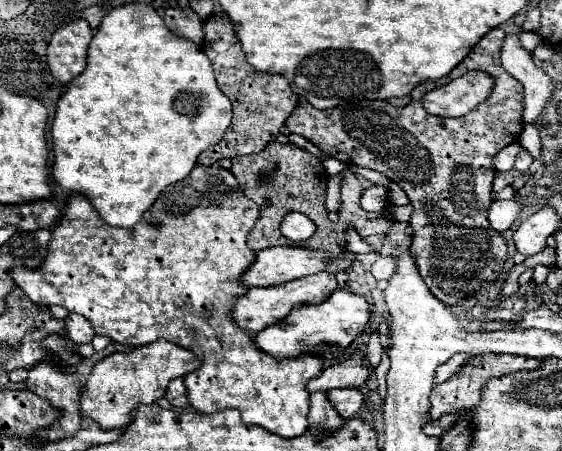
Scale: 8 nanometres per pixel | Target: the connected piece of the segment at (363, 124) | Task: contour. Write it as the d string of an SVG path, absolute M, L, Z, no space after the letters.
M501 28L491 30L487 36L483 36L477 42L477 46L457 68L453 68L447 76L441 78L441 80L457 78L475 66L485 66L485 70L495 78L495 86L489 98L461 118L439 118L423 110L423 104L421 104L423 94L445 84L437 80L437 82L419 84L413 90L411 104L405 108L395 108L385 100L368 99L344 102L339 105L340 108L333 108L333 110L317 110L311 104L299 104L285 124L291 132L301 134L303 138L319 146L321 152L325 152L327 156L339 158L343 162L353 162L353 166L377 170L385 174L389 180L399 182L399 186L405 190L411 204L415 206L409 224L415 230L411 252L417 258L419 274L427 284L427 288L431 290L431 294L449 306L461 304L465 298L493 284L499 278L503 264L509 258L505 238L499 232L495 232L487 220L487 208L493 204L493 198L491 198L493 178L495 178L493 156L507 144L513 144L519 138L523 128L523 118L521 118L523 86L501 66L499 50L501 50L503 38L505 38L505 32Z

